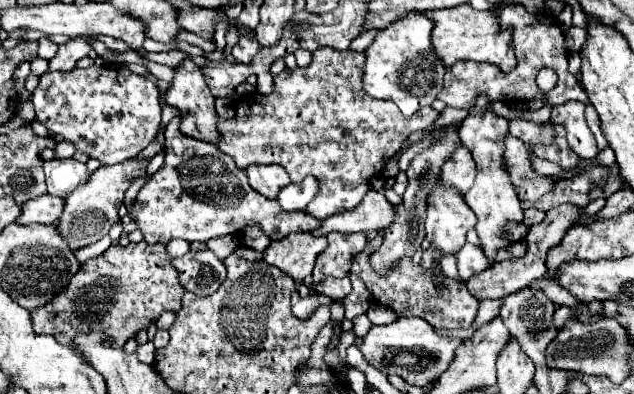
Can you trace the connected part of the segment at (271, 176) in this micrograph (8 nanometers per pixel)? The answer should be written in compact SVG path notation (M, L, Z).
M249 165L245 173L249 185L255 191L261 191L261 195L265 195L267 199L275 199L277 191L281 191L285 185L291 183L289 175L285 175L285 171L277 165Z

